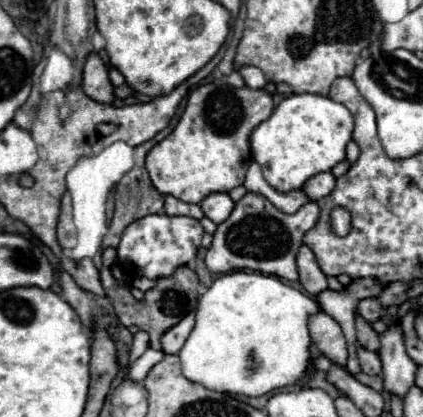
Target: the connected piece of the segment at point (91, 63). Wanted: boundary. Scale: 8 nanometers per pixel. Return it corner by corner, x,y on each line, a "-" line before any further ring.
91,52
83,66
83,92
97,102
111,102
113,100
113,86
107,76
107,68
97,52

